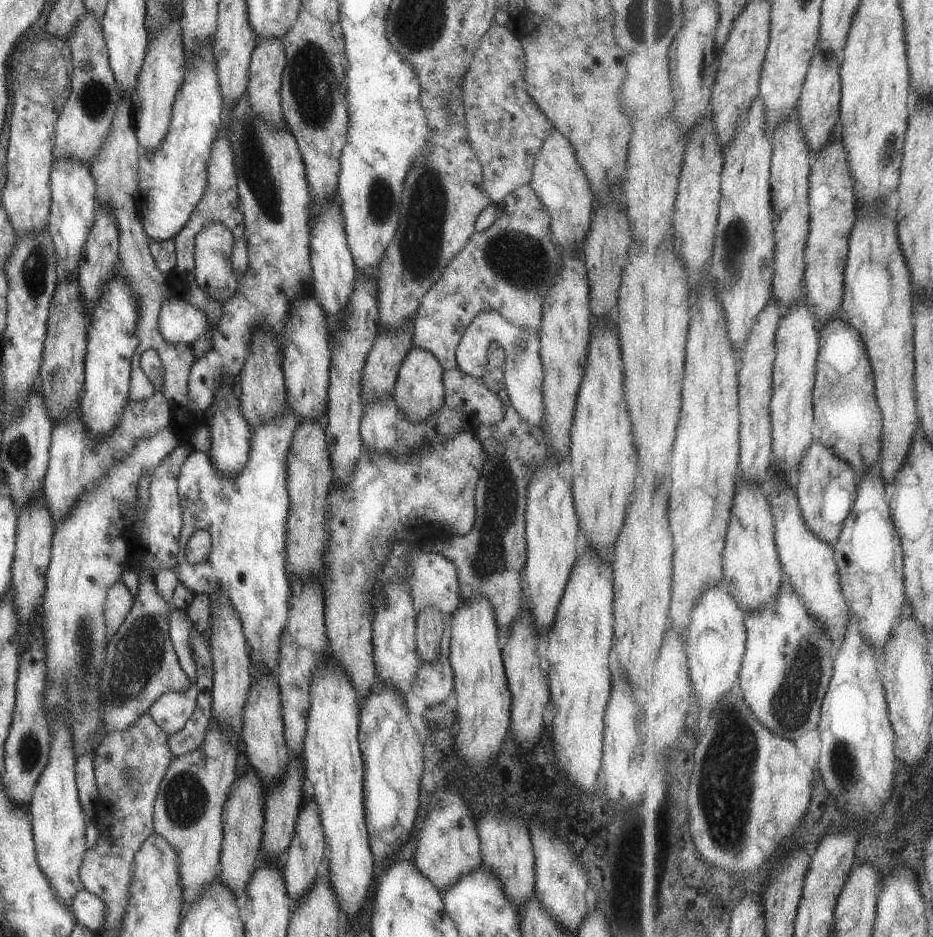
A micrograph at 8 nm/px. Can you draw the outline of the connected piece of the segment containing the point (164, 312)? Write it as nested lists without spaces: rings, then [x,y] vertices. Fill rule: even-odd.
[[[172,295],[163,299],[157,317],[158,333],[165,342],[185,343],[191,346],[208,332],[208,318],[192,304]]]

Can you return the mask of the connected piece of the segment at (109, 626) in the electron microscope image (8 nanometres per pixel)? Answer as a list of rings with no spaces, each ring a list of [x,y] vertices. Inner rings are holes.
[[[119,580],[114,582],[106,592],[104,600],[104,629],[109,638],[123,622],[125,615],[131,610],[134,598],[129,589]]]

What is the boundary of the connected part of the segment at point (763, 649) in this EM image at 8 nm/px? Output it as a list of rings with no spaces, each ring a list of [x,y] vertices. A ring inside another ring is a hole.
[[[783,582],[780,597],[771,607],[747,613],[747,648],[742,664],[739,686],[754,715],[776,735],[795,742],[818,728],[822,718],[822,704],[834,677],[834,661],[838,644],[824,632],[822,626],[806,609],[802,598],[792,590],[789,582]]]

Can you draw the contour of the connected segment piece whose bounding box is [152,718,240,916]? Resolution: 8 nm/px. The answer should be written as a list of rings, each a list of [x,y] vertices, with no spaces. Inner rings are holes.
[[[210,719],[210,727],[204,736],[204,741],[194,750],[172,758],[157,787],[157,794],[152,810],[152,825],[154,832],[161,835],[175,851],[178,860],[178,875],[182,888],[182,903],[180,914],[183,916],[192,903],[198,898],[200,889],[211,883],[217,876],[220,850],[222,845],[221,811],[231,783],[234,781],[236,758],[240,752],[237,745],[214,724]]]

